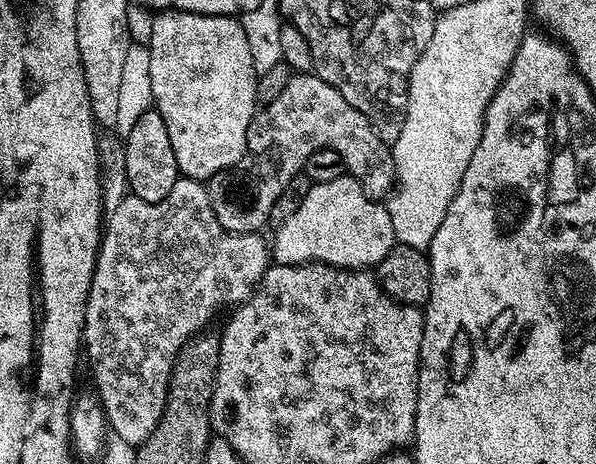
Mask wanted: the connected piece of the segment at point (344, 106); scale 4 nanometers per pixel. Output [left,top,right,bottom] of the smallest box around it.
[205,73,394,233]

